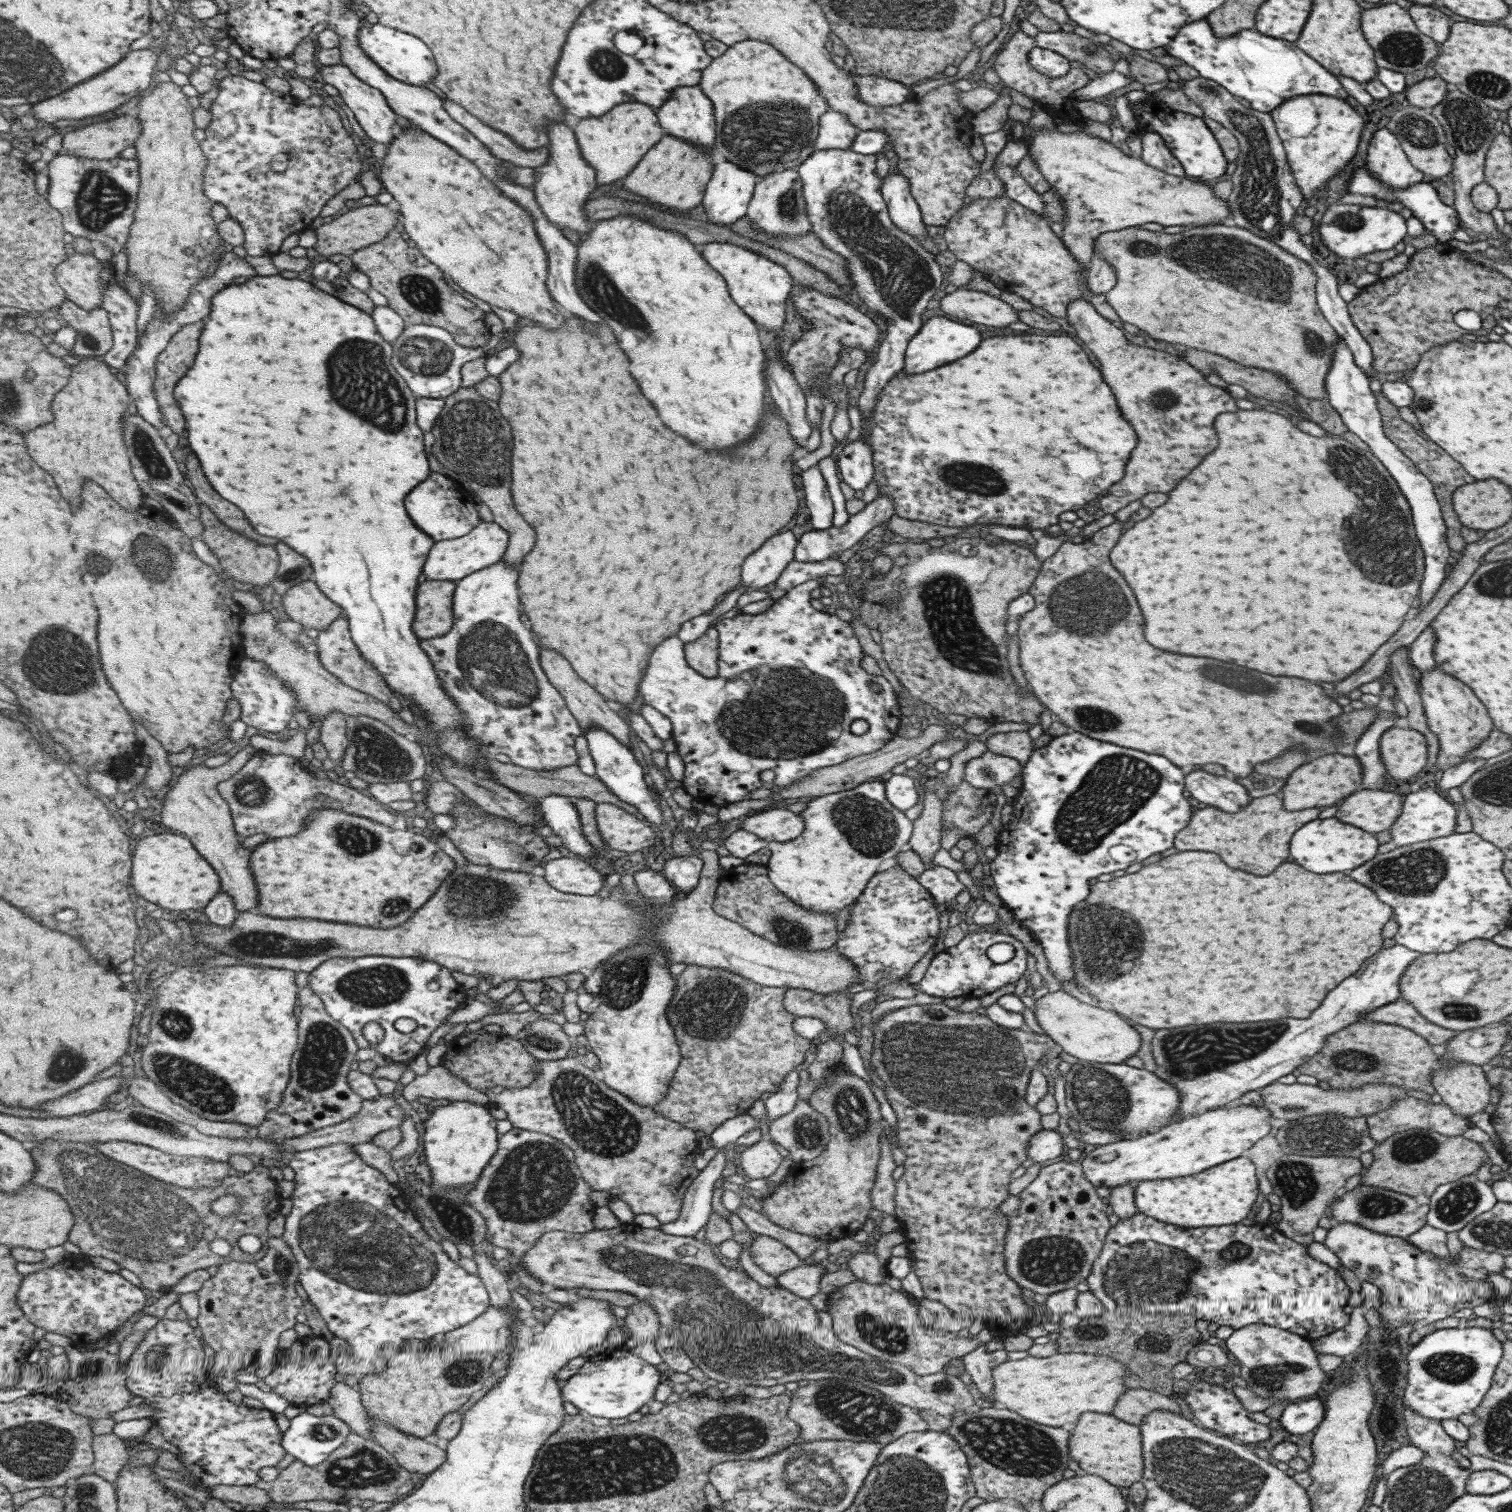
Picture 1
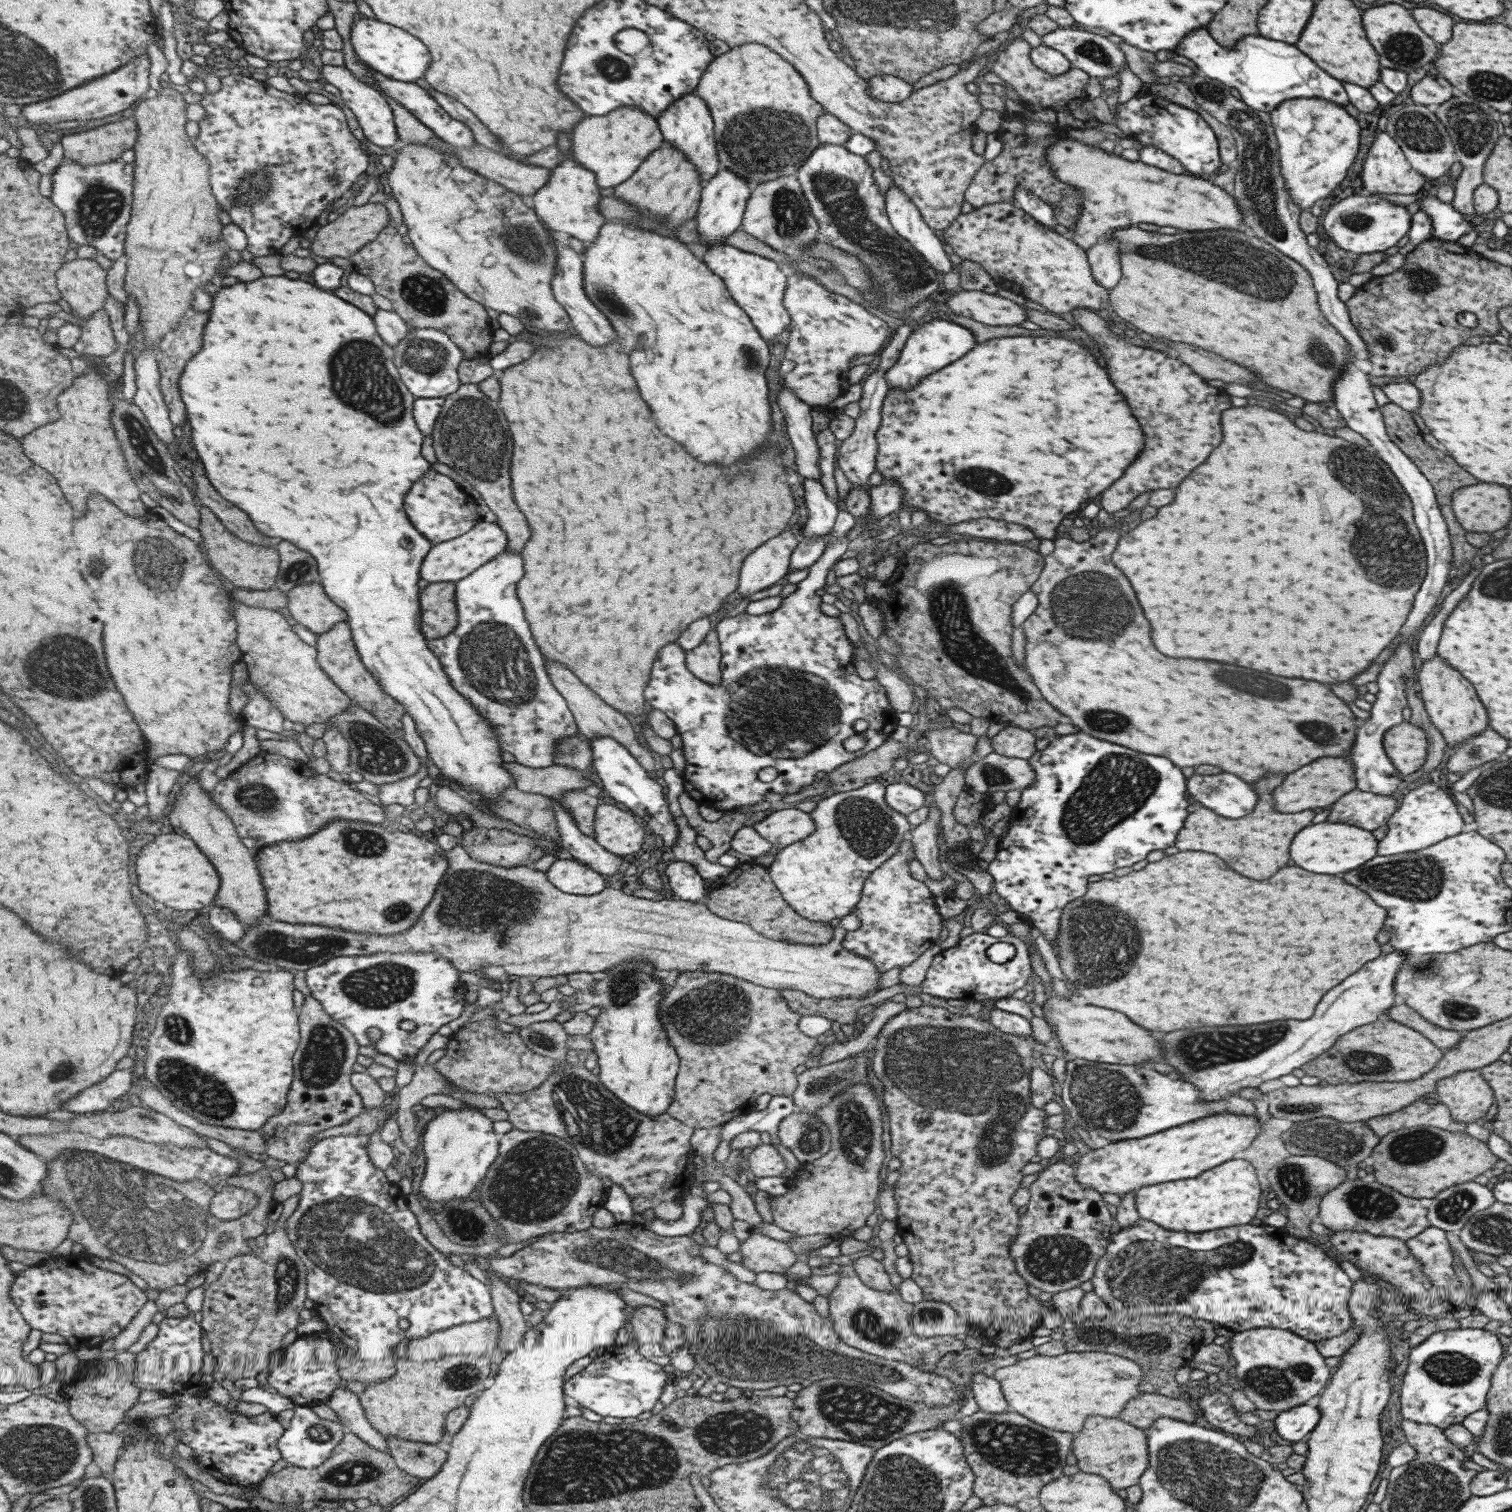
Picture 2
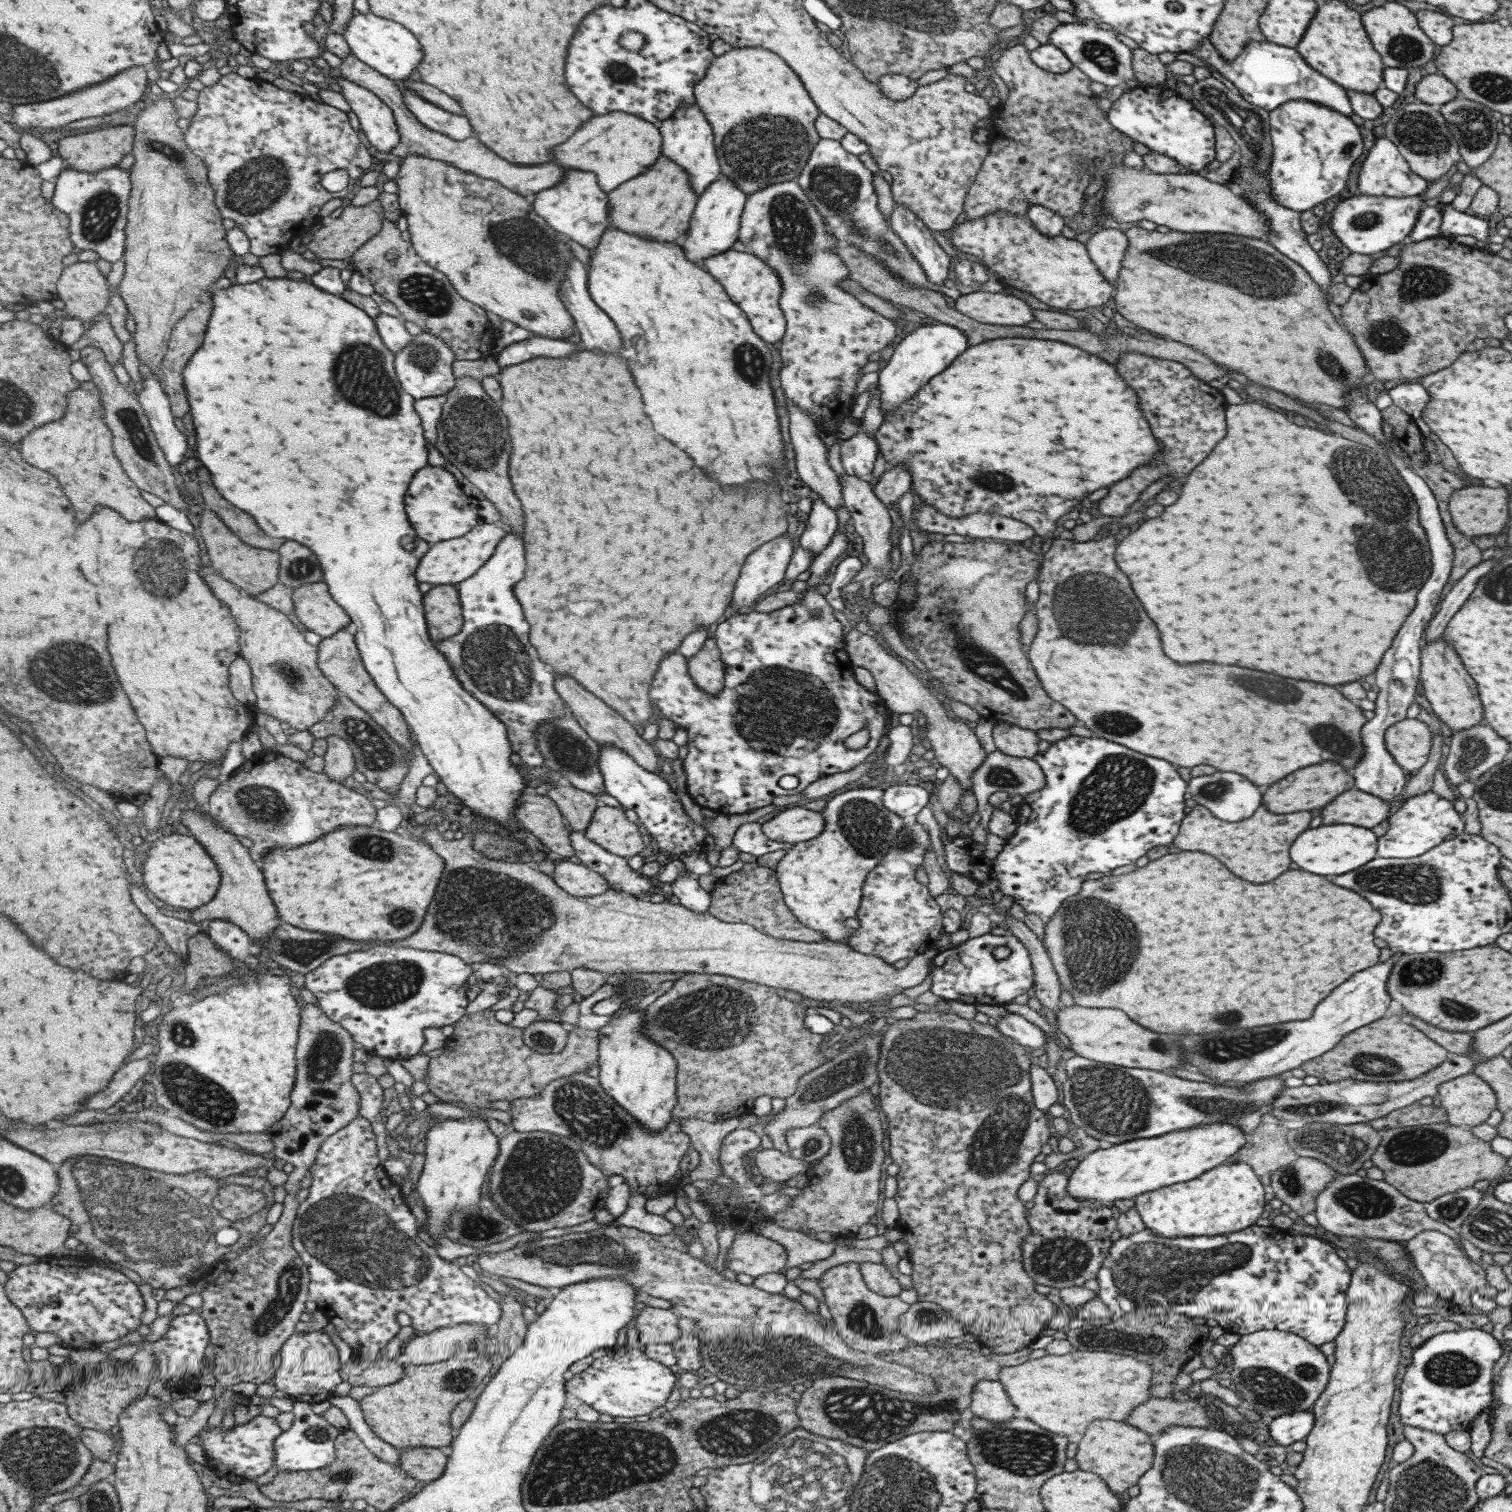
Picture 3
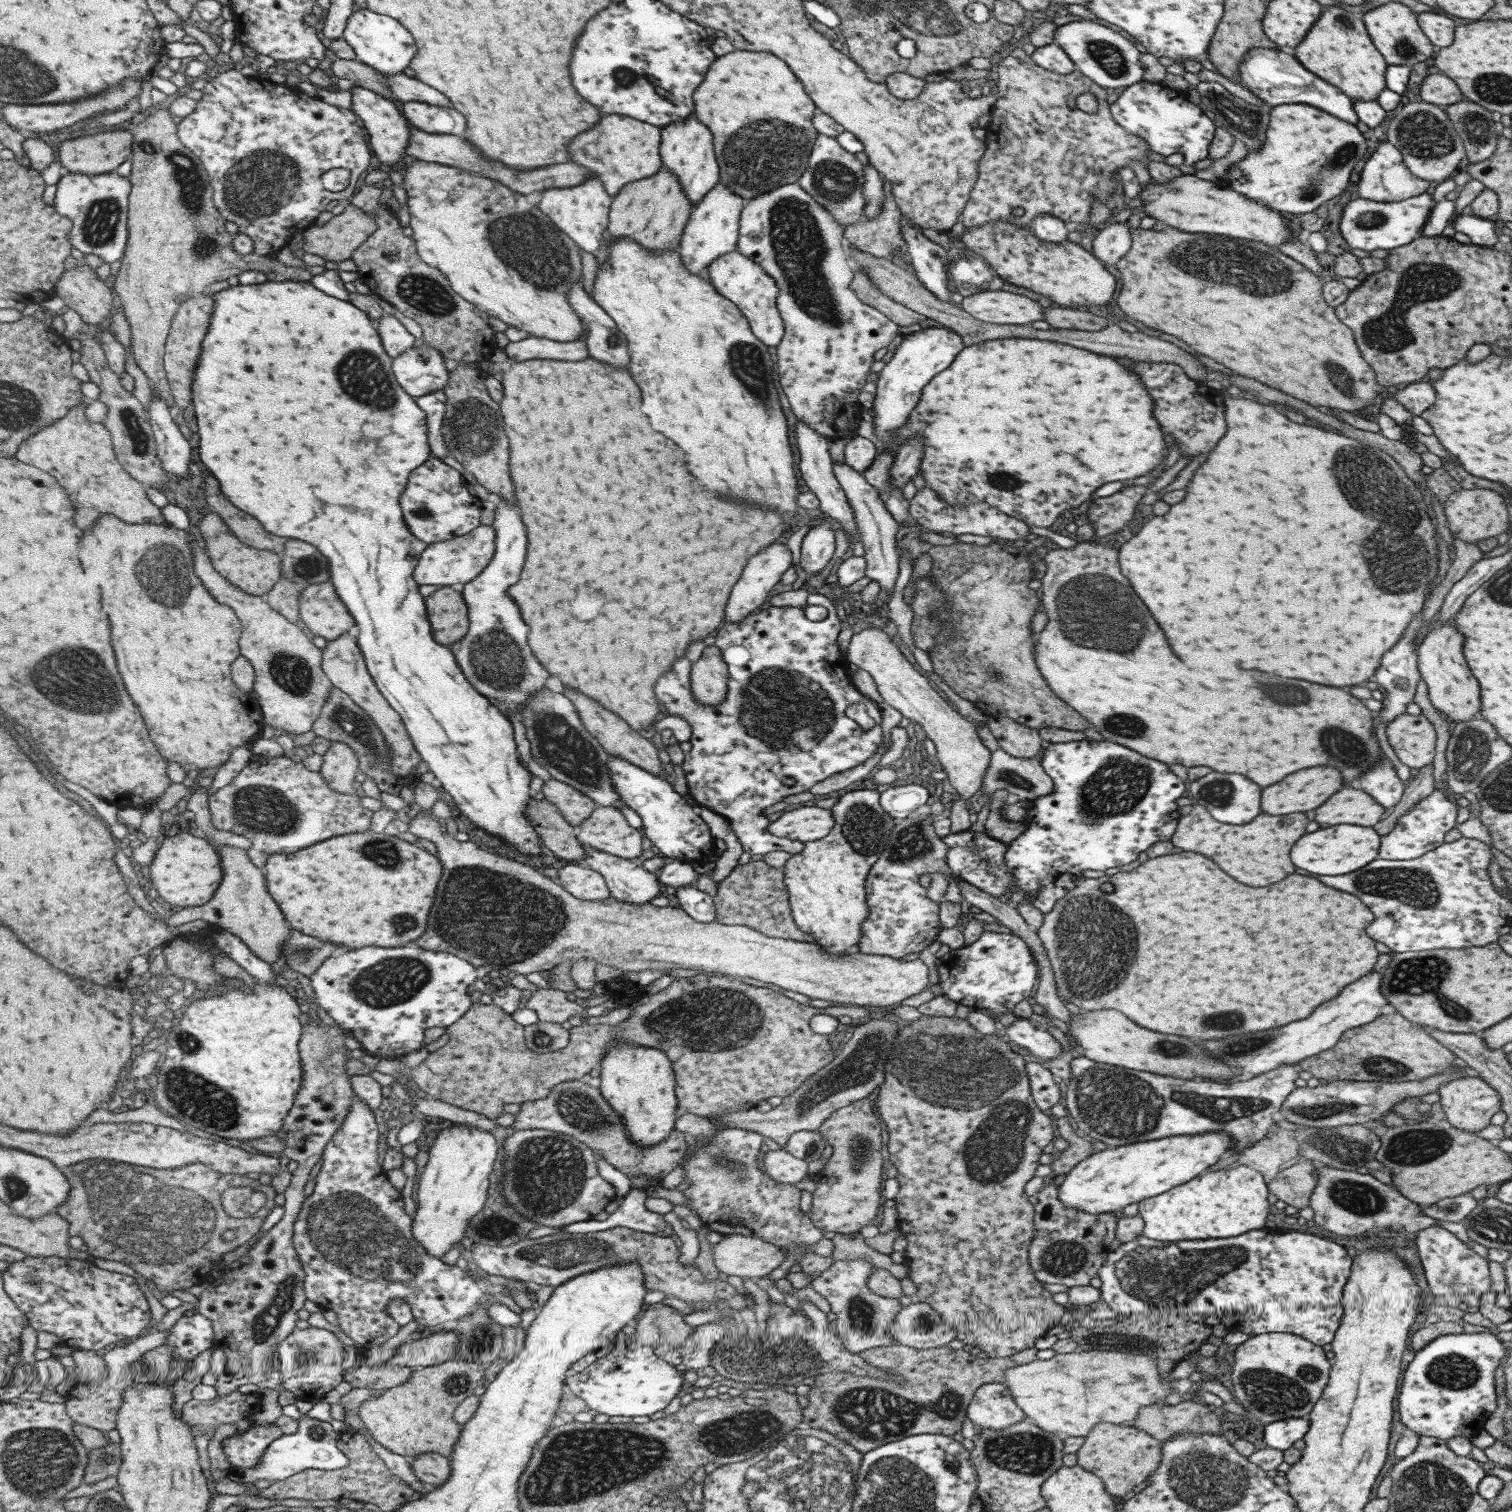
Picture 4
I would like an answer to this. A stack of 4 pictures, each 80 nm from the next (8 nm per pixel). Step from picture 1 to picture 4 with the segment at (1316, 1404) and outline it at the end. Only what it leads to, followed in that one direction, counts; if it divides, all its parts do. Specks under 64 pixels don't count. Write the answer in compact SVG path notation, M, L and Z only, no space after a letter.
M1307 1417L1276 1420L1264 1425L1262 1440L1267 1448L1283 1452L1302 1440L1308 1426Z

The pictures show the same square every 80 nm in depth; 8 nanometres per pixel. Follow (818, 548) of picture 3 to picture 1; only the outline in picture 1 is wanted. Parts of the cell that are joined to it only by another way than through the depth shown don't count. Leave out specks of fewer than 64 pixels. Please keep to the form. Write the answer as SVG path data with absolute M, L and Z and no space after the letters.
M817 465L809 467L809 470L805 470L805 474L801 474L801 480L805 494L805 513L811 528L813 530L829 528L832 525L832 500L819 467Z

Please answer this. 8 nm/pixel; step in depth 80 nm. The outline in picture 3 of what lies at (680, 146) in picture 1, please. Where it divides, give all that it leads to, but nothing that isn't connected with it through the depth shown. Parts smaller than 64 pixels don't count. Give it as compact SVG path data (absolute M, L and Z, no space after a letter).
M660 154L646 171L614 188L609 197L611 228L639 238L670 243L686 232L698 195L691 188L688 174Z

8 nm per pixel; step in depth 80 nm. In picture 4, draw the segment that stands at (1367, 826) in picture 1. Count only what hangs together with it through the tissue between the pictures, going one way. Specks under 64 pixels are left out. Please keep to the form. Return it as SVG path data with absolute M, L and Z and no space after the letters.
M1343 788L1315 810L1315 822L1319 824L1319 828L1327 828L1333 824L1373 826L1375 822L1379 822L1383 812L1383 806L1365 792Z

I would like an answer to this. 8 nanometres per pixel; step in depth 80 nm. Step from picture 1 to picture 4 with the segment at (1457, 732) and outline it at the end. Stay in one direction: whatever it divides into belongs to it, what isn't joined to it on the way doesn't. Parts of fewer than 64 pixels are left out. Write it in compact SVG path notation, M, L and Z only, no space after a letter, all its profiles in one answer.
M1450 618L1440 626L1433 627L1423 637L1416 656L1420 680L1425 683L1429 703L1435 711L1442 712L1449 720L1456 723L1473 720L1479 716L1477 680L1471 676L1469 668L1465 666L1461 644L1463 644L1463 635L1454 627Z

